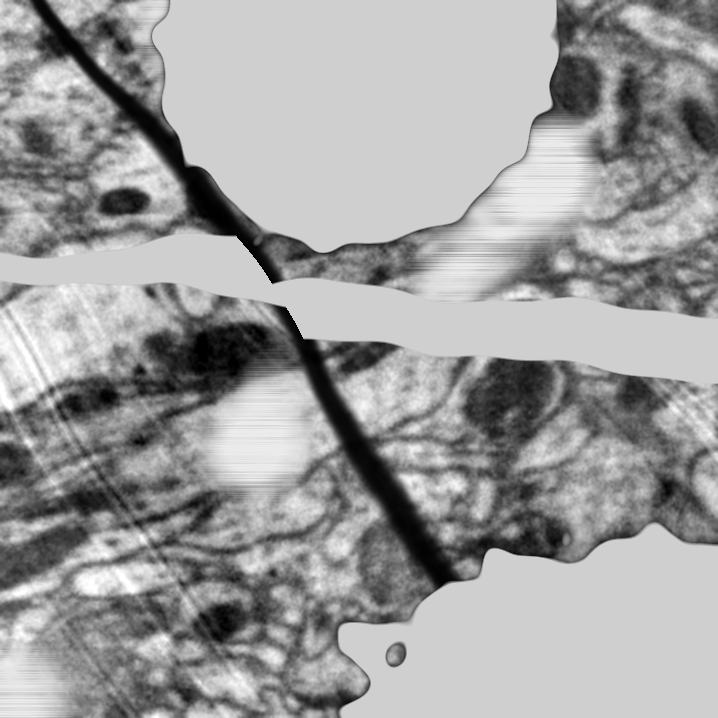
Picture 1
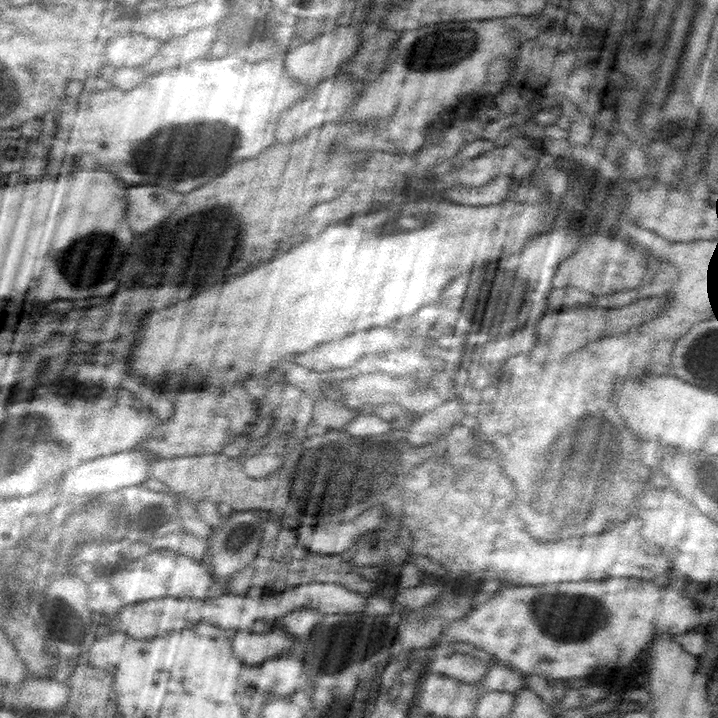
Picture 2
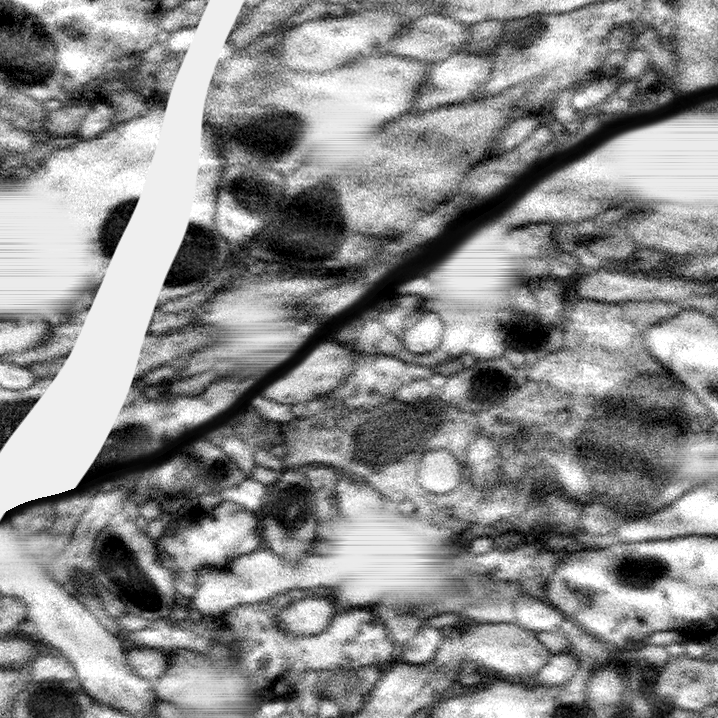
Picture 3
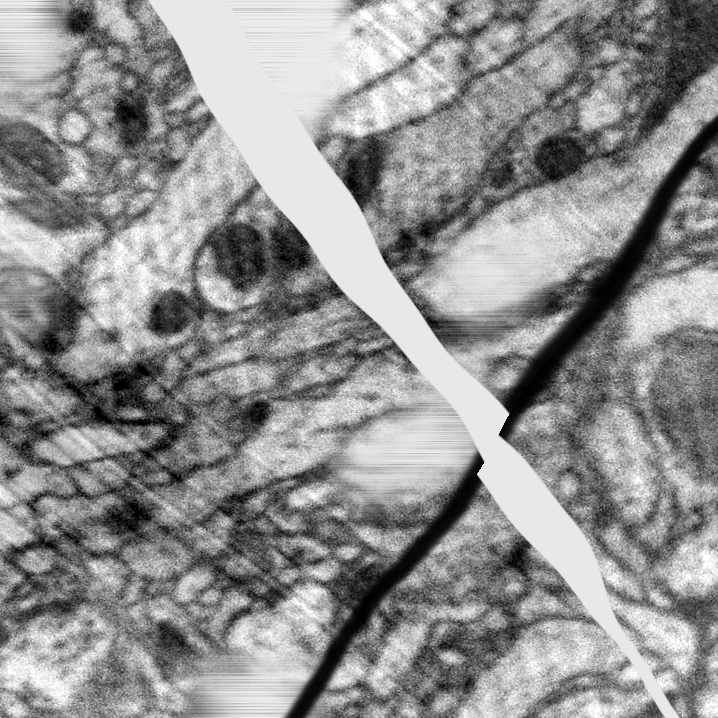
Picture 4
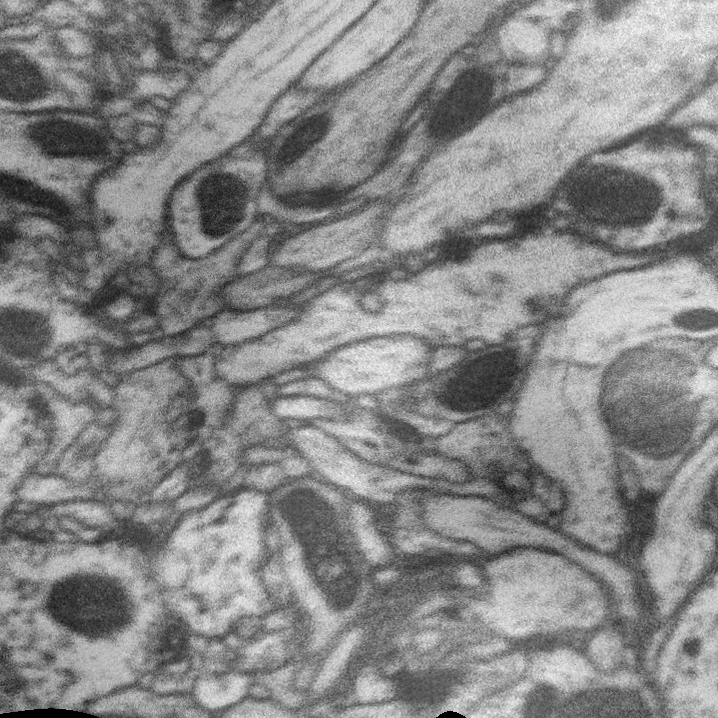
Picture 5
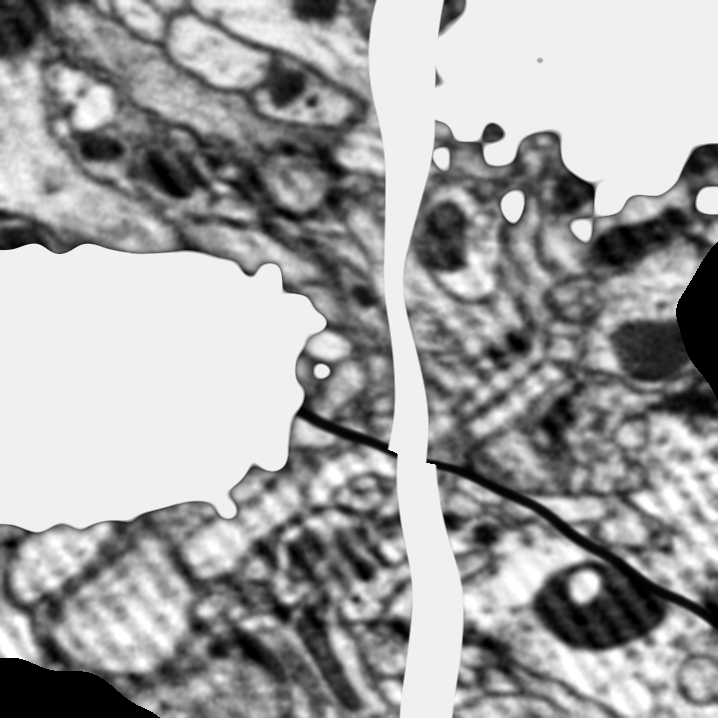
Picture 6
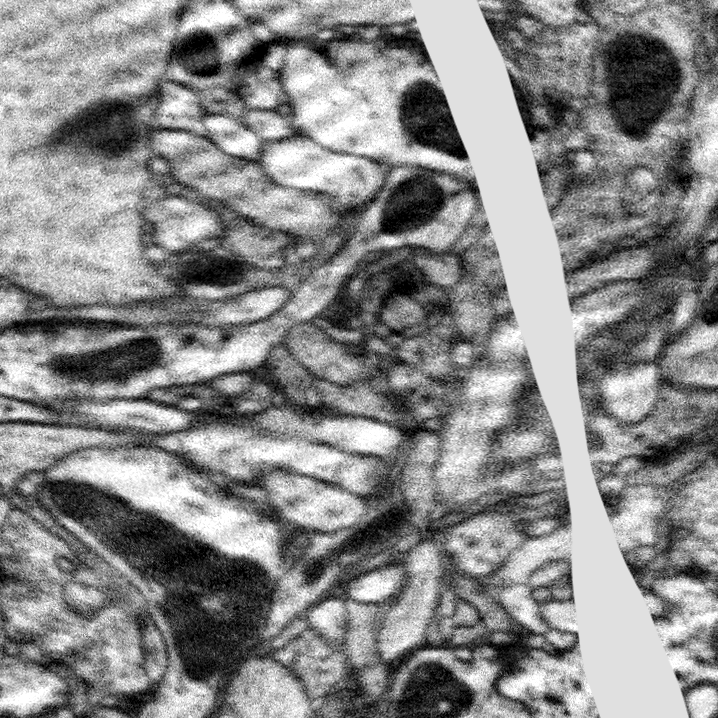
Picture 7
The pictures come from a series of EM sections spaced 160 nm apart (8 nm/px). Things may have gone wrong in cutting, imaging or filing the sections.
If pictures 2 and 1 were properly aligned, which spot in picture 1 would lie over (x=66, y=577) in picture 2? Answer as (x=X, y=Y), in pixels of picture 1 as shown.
(x=116, y=665)

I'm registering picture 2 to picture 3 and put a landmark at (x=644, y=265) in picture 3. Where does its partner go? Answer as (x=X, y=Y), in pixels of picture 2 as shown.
(x=589, y=312)

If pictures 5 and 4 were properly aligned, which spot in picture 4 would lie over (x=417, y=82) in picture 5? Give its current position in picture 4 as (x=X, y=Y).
(x=496, y=137)

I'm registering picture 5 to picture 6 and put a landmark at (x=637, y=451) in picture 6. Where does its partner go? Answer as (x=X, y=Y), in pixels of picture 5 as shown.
(x=34, y=434)

